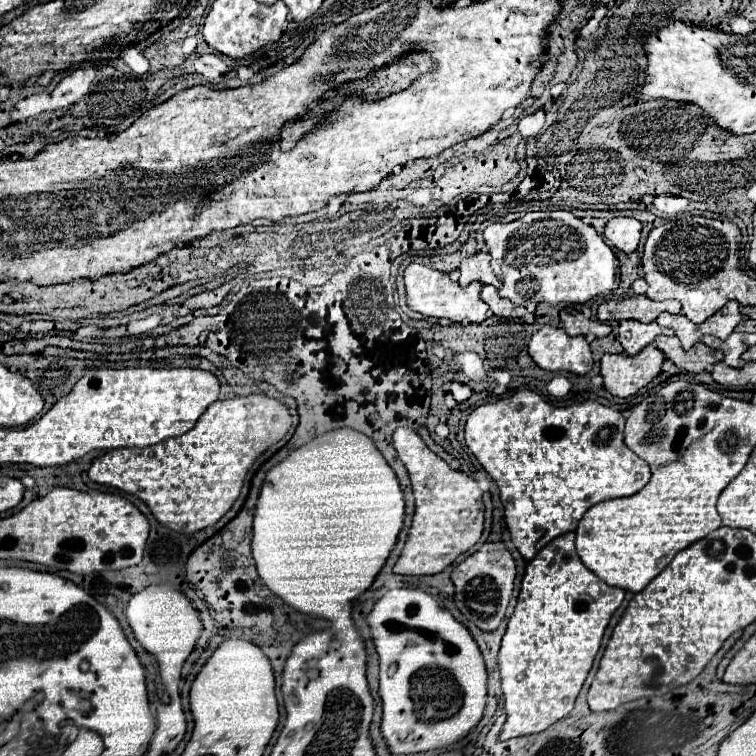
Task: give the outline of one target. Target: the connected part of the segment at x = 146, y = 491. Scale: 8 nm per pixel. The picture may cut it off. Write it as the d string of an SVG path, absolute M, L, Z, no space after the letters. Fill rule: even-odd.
M266 395L212 403L194 429L146 449L112 449L94 459L88 477L142 499L152 515L178 533L196 533L220 521L240 495L252 463L290 429L288 409Z

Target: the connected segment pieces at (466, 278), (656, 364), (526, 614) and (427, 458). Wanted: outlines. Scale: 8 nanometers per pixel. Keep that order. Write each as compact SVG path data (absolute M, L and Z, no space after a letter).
M486 251L474 253L472 257L464 259L460 265L460 285L468 285L472 281L482 281L484 285L494 285L496 289L502 287L502 281L494 275L492 267L490 267L490 255Z
M648 345L634 357L626 353L604 355L600 373L608 393L616 397L630 397L646 387L662 371L662 363L664 353L654 345Z
M574 533L550 541L528 561L518 605L498 651L500 683L506 699L506 721L498 741L546 731L572 711L600 649L604 629L622 599L622 589L606 585L584 567L574 547Z
M398 427L394 431L394 447L398 451L400 461L408 469L416 497L416 513L412 519L412 527L408 531L402 555L394 565L394 573L436 575L448 565L452 565L458 555L466 553L478 543L484 525L482 489L466 473L454 471L434 451L430 451L422 437L410 427Z

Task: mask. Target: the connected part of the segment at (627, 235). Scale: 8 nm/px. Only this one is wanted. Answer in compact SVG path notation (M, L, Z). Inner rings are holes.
M618 217L618 219L610 219L606 223L604 235L606 239L622 253L632 253L638 247L640 241L640 231L642 231L642 223L630 217Z

